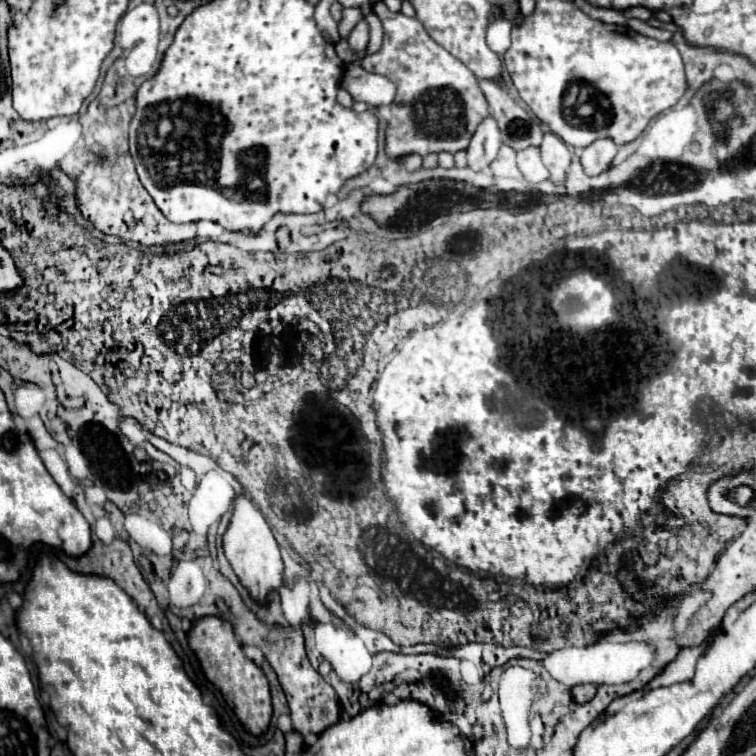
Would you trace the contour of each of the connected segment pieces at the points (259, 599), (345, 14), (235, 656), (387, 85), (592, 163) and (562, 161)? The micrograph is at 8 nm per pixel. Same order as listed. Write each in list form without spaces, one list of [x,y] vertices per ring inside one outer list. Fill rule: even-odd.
[[[246,493],[236,497],[232,521],[224,535],[224,553],[232,565],[238,581],[246,587],[246,591],[250,593],[250,597],[256,603],[266,605],[266,597],[284,585],[284,563],[280,557],[278,543],[276,543],[264,515],[260,513],[260,509],[254,505],[254,501]]]
[[[358,7],[344,9],[344,11],[342,11],[342,21],[338,23],[338,33],[340,33],[340,37],[346,39],[360,19],[362,19],[362,9],[358,9]]]
[[[202,617],[200,621],[194,623],[192,631],[188,633],[188,643],[200,661],[202,673],[224,695],[226,703],[232,705],[244,729],[256,737],[262,735],[268,729],[272,717],[270,687],[260,667],[256,667],[250,659],[244,657],[242,647],[234,639],[232,625],[218,617]]]
[[[348,63],[344,67],[342,87],[352,95],[354,101],[364,101],[370,107],[390,105],[396,95],[396,85],[388,77],[370,73],[358,63]]]
[[[598,139],[592,145],[588,145],[586,149],[582,149],[580,163],[584,167],[584,173],[590,177],[604,173],[612,165],[616,151],[618,151],[618,147],[610,139]]]
[[[546,133],[540,151],[542,151],[542,163],[550,171],[550,181],[554,185],[562,185],[566,181],[566,171],[572,159],[568,145],[558,135]]]

